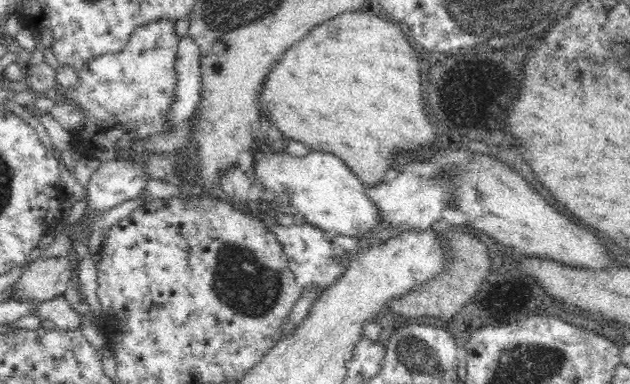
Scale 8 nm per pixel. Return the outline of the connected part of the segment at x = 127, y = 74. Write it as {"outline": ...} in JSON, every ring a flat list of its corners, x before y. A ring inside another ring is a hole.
{"outline":[[162,20,156,24,149,24,136,29,132,33,130,42,120,53,100,55,90,59,88,65,79,72,80,83,76,89,63,89,58,86,50,94,54,103,64,105,65,101,77,105,78,109,84,111,85,119,80,123,80,131,72,139,72,146,80,150,84,156,96,156,101,162,122,158,122,160,134,160,142,162,146,166,146,174,150,180,164,180,170,183,179,181,176,175,176,163,171,163,161,155,155,153,133,153,130,152,130,144,135,139,147,138,160,133,167,133,171,125,168,123,168,109,174,103,174,90,176,87,176,73,174,73,174,62,180,45,180,38,176,34,176,21],[115,147,125,150,125,154,116,152]]}

